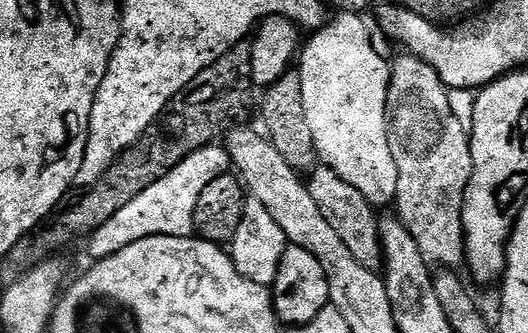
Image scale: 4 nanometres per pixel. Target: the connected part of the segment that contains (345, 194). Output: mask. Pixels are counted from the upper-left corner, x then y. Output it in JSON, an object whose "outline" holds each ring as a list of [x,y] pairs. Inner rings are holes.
{"outline":[[[324,165],[313,168],[307,179],[307,186],[311,197],[315,197],[315,205],[319,205],[319,213],[323,213],[323,217],[327,217],[327,225],[331,225],[335,233],[339,233],[339,241],[347,245],[351,257],[355,257],[359,265],[380,272],[385,262],[385,254],[379,237],[379,215],[373,204],[367,201],[367,197],[363,197],[363,193],[359,193],[359,189],[347,185],[347,181],[340,179],[330,167]]]}

